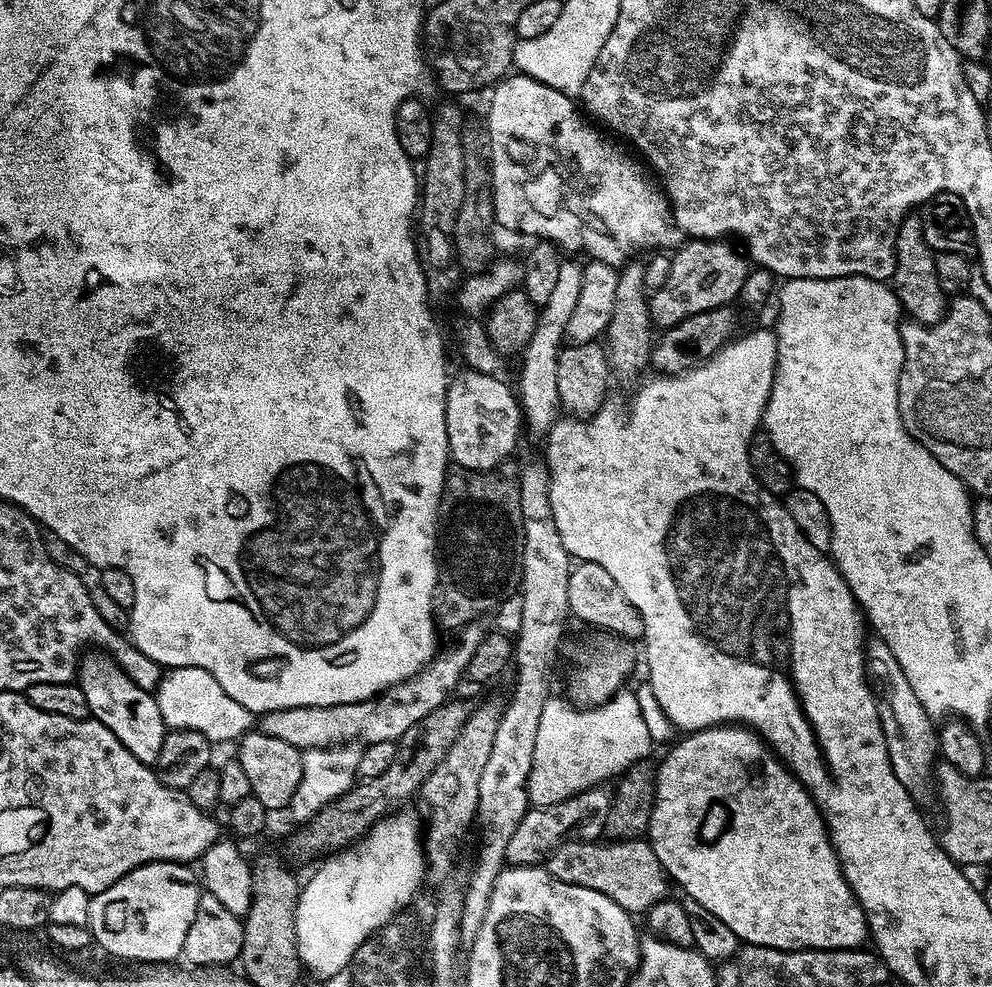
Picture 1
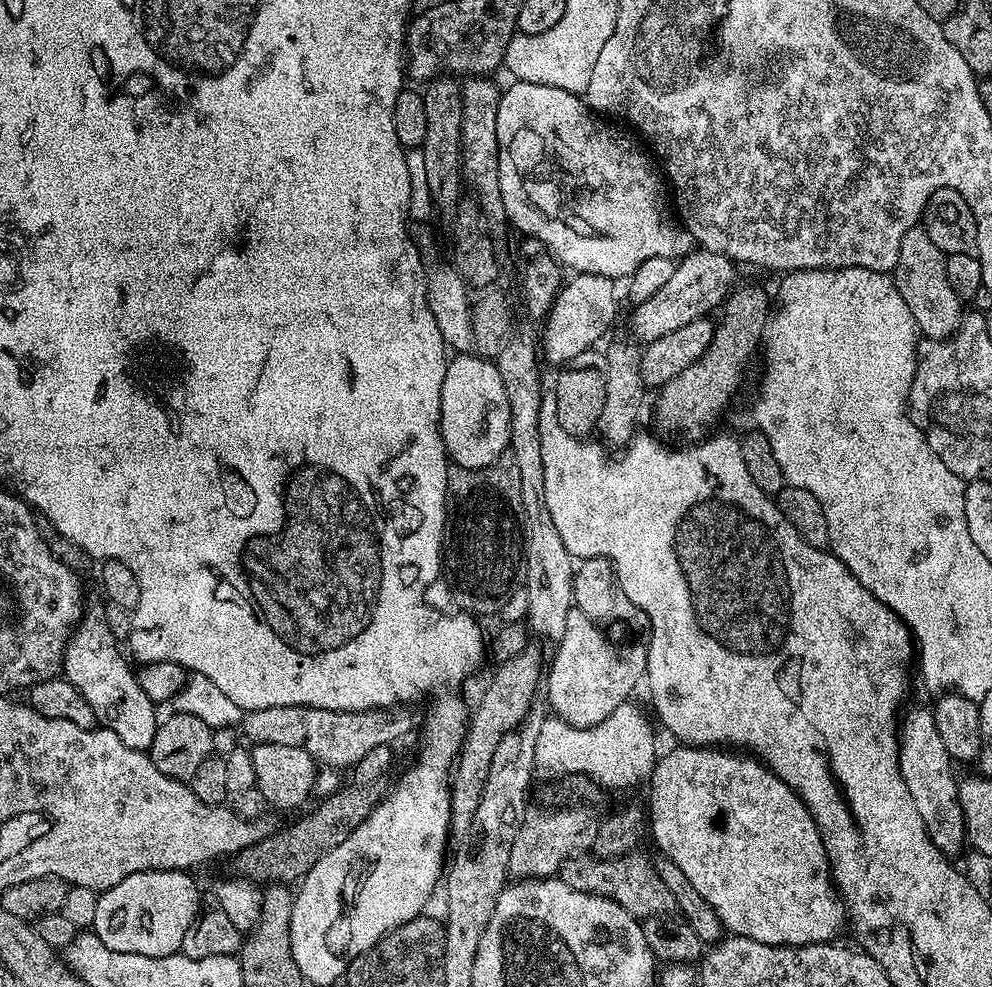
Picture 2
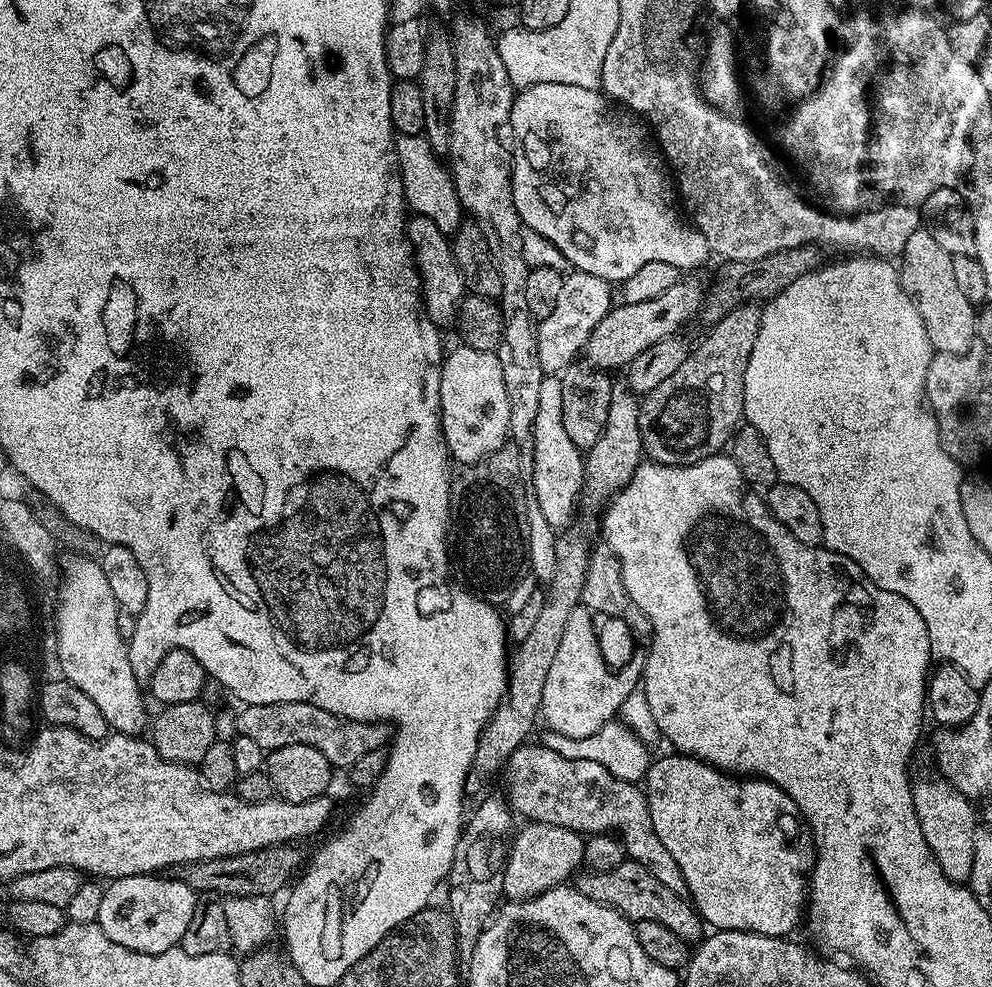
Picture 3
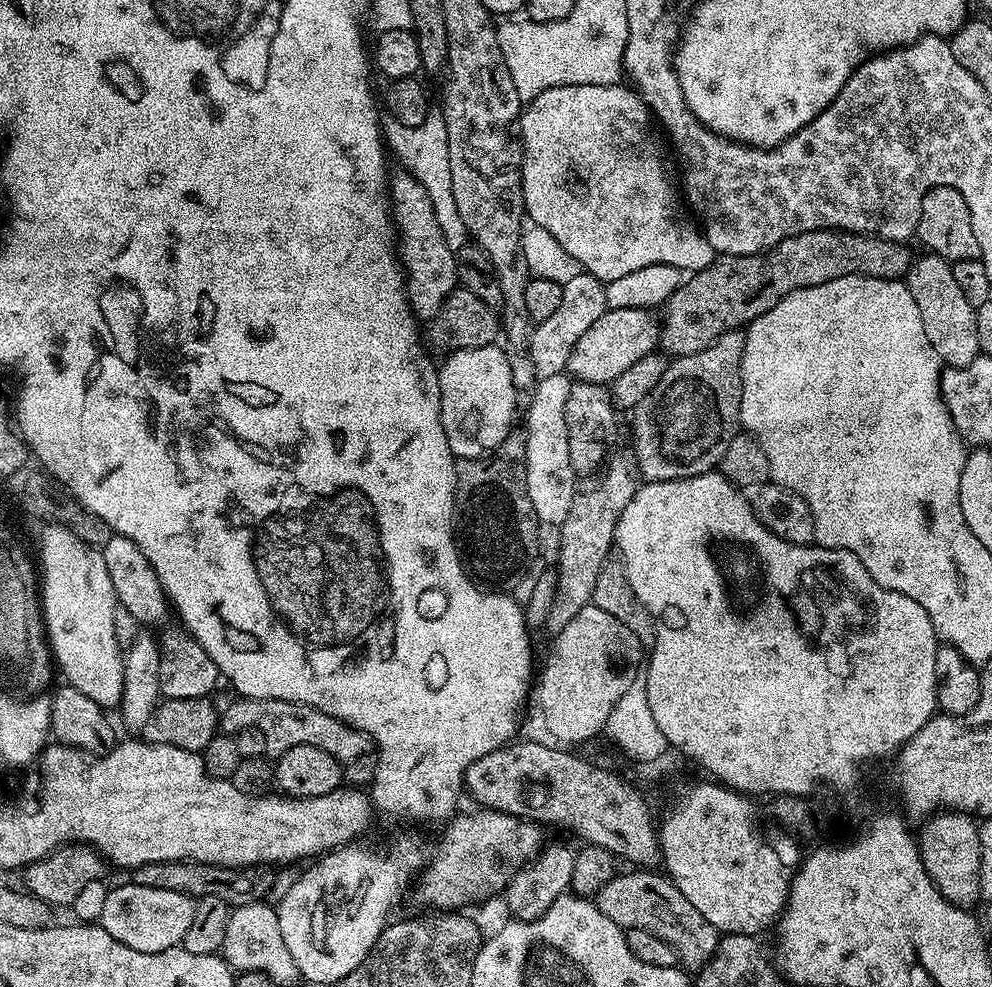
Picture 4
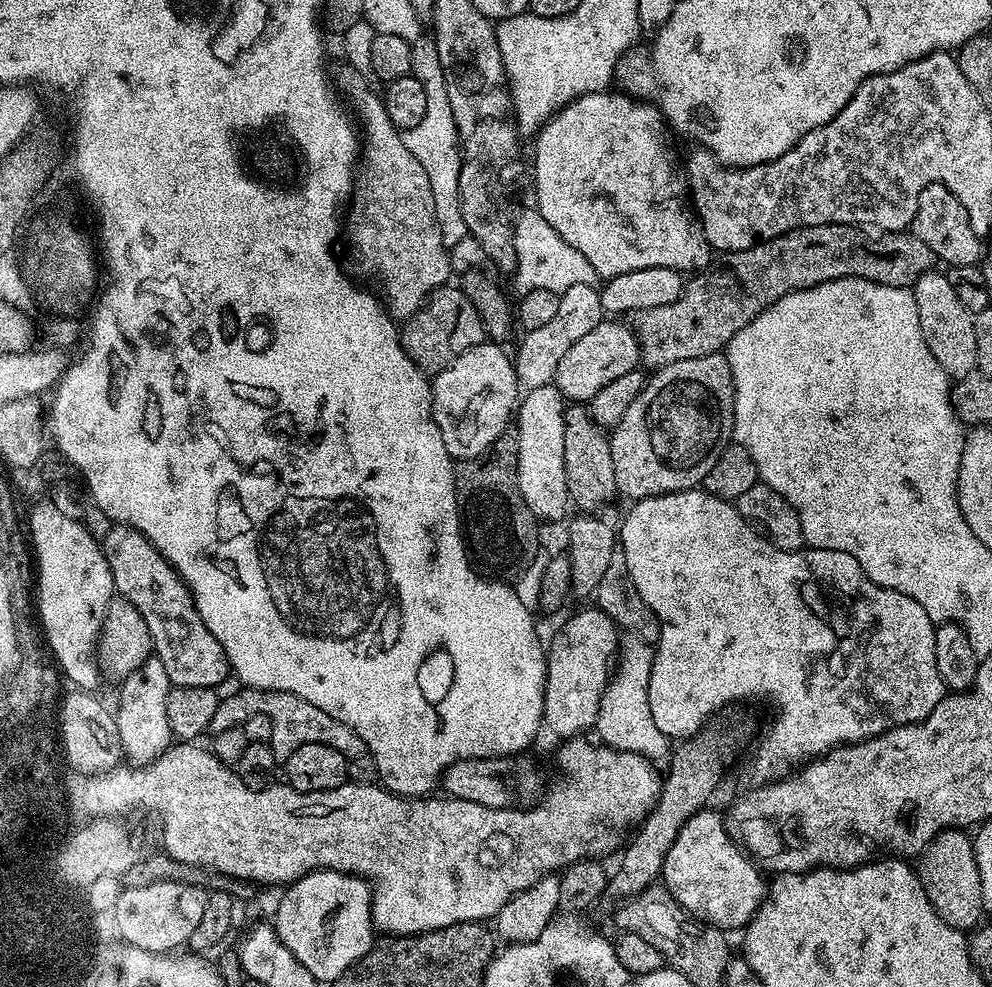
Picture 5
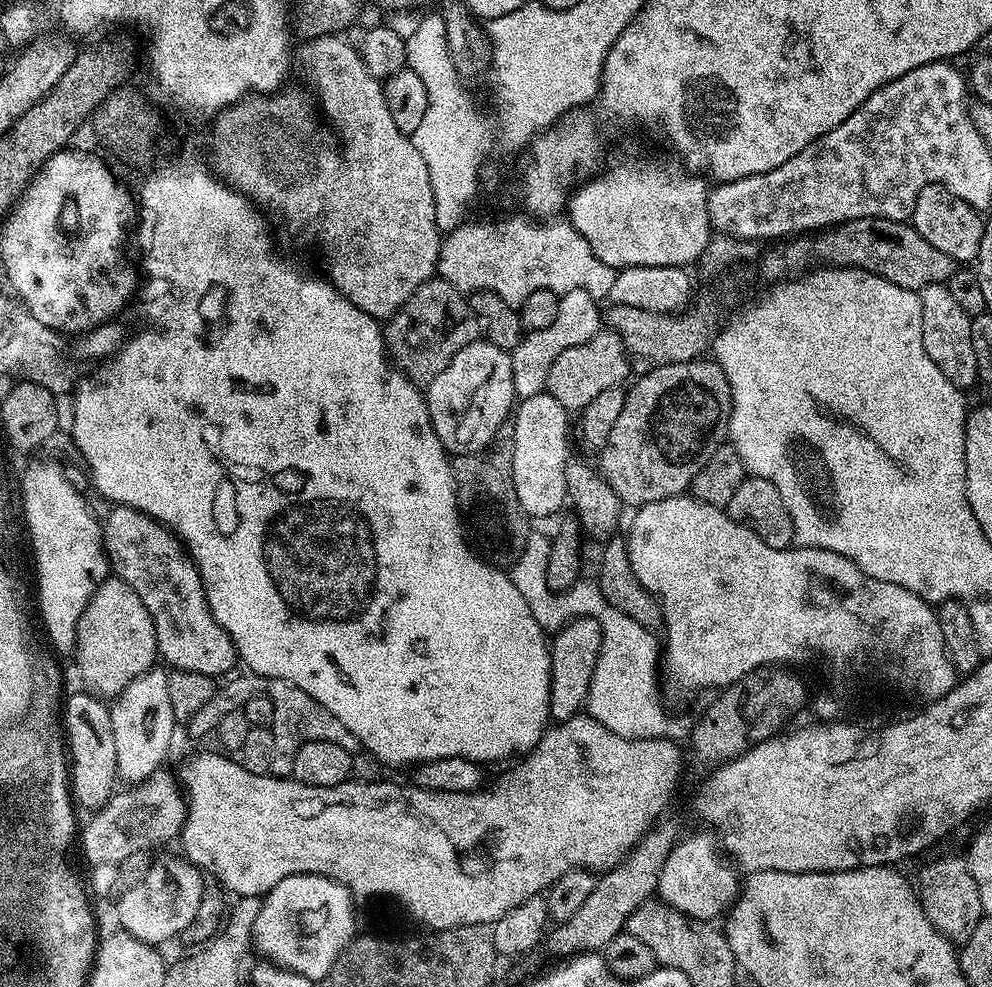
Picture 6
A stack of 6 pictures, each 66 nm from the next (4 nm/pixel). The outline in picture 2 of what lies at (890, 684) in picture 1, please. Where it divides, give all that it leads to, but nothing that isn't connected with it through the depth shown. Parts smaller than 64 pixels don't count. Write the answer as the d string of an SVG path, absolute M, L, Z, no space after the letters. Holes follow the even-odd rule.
M931 707L912 708L903 713L898 724L900 738L900 773L902 782L906 782L906 790L910 790L910 798L914 798L918 814L926 825L926 834L930 834L930 842L934 842L936 849L945 856L955 857L955 852L960 847L965 847L966 837L964 834L964 811L960 805L960 792L958 789L958 776L952 773L954 761L946 750L942 737L938 735L938 726L934 726Z

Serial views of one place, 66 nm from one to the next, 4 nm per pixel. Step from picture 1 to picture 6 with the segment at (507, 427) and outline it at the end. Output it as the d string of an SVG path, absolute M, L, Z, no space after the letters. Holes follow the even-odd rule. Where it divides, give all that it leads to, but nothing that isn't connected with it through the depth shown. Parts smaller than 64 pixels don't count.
M483 338L470 342L426 385L426 399L432 428L445 452L457 456L481 452L496 437L498 426L509 419L517 399L511 355Z

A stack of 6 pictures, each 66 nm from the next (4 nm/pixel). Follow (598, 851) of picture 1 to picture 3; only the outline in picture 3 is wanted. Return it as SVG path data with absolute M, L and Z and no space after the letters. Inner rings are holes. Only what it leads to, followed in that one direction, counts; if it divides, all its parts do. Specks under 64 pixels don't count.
M626 858L618 866L614 866L614 870L583 875L575 877L574 887L586 894L586 898L604 904L607 908L613 908L615 912L621 912L627 920L633 922L660 922L662 926L666 926L666 930L674 930L674 934L678 934L683 940L696 942L701 939L700 913L685 897L674 894L674 890L669 890L667 886L662 886L662 882L658 882L654 874L638 866L636 860Z

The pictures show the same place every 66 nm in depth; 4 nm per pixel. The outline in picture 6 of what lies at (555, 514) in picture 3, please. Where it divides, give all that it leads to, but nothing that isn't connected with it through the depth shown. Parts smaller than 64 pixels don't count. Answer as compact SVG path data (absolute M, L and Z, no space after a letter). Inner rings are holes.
M547 390L525 396L515 405L514 419L514 490L518 490L518 502L529 517L552 516L568 500L568 482L564 478L564 423L569 413Z

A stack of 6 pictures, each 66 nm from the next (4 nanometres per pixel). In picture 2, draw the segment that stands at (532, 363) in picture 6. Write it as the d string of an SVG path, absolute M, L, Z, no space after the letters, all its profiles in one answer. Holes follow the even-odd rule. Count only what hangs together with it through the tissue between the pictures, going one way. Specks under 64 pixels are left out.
M577 272L561 288L552 308L552 315L547 317L542 328L542 356L555 366L563 366L570 358L589 351L600 340L600 335L616 320L616 288L610 277L594 273Z

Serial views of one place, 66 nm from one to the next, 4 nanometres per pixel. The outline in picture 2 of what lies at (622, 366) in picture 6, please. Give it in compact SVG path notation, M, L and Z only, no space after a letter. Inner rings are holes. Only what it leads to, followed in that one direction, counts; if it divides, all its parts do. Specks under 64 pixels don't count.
M693 250L676 265L671 279L667 280L662 290L655 291L652 298L632 308L632 332L641 345L663 338L665 334L674 334L674 330L682 330L682 326L690 326L690 322L707 317L721 307L728 299L737 283L737 265L722 254L714 254L703 250Z

